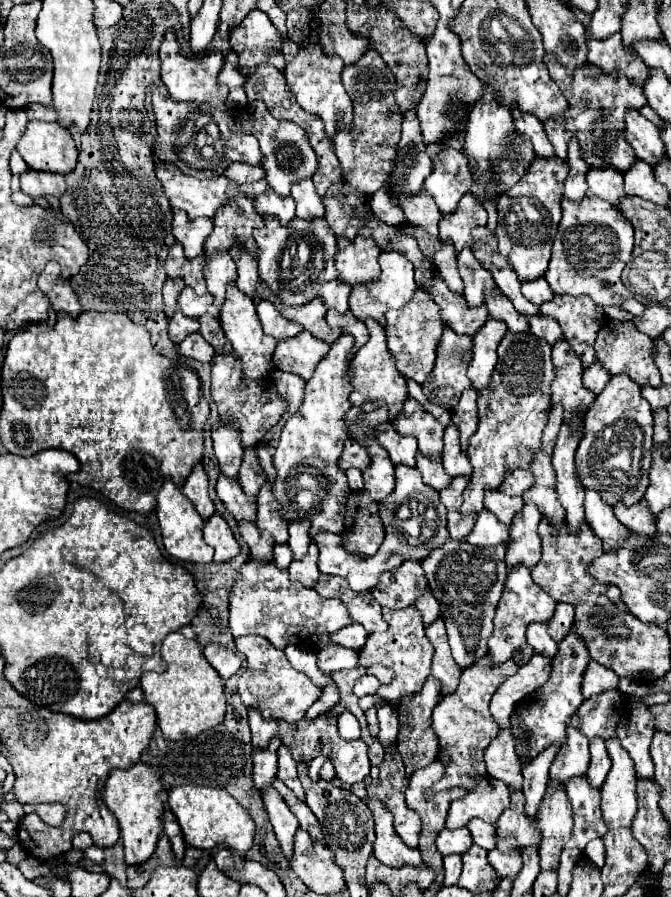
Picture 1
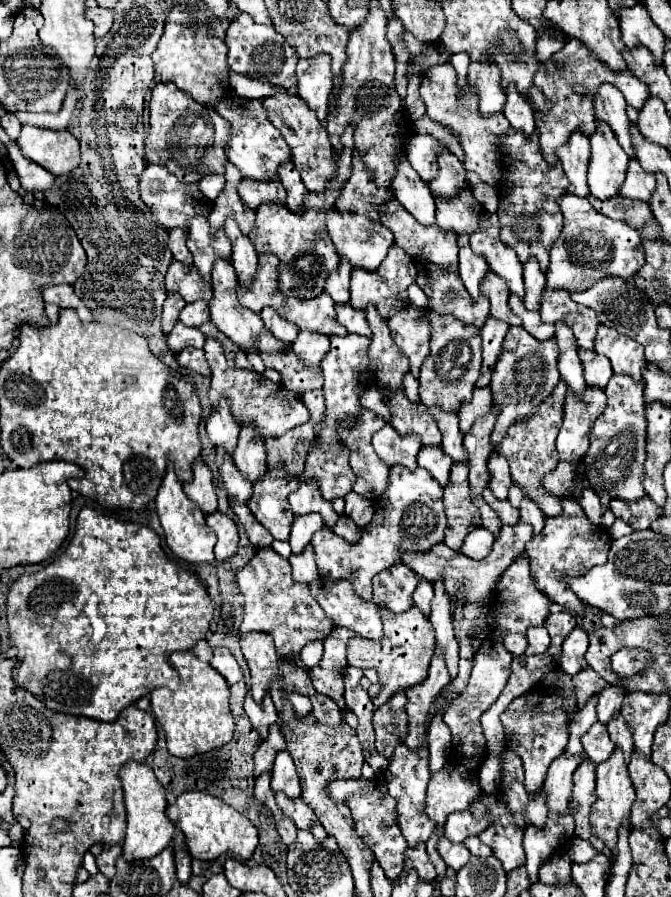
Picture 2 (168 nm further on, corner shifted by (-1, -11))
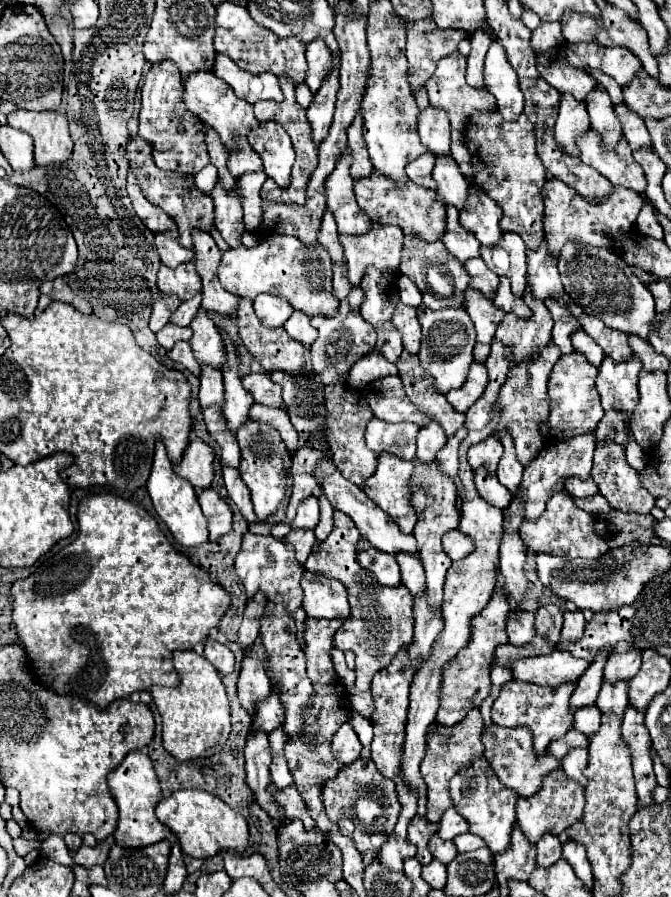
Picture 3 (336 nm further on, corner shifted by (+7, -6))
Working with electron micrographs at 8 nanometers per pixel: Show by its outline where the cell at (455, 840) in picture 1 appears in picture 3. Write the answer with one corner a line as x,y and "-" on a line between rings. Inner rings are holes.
434,834
434,836
430,838
428,846
430,846
432,856
434,856
436,860
440,860
442,864
450,864
450,862
454,860
454,856
458,854
454,842
444,842
442,838
438,838
438,834

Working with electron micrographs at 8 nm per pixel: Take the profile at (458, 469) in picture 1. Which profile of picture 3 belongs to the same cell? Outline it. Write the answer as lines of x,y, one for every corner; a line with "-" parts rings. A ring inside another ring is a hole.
406,350
402,352
402,356
398,358
398,374
402,378
404,390
410,398
410,402
422,410
428,418
436,420
446,436
454,436
456,430
464,424
464,414
458,414
450,402
446,400
446,396
442,394
434,394
434,390
430,390
430,378
426,378
426,374
422,374
422,366
418,362
418,356
406,354

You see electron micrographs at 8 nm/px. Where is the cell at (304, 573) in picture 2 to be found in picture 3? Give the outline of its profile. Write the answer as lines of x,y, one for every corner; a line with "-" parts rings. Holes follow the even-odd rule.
292,530
286,538
284,538
284,542
288,542
290,546
294,546
294,550
296,550
296,560
300,562
300,564
304,564
306,562
306,558
310,556
310,550
312,550
312,546
314,546
314,532
312,530

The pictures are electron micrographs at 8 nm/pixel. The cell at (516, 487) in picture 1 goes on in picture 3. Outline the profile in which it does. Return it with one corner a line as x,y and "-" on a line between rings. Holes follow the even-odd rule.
486,438
484,442
470,446
470,450
468,450
468,462
470,462
472,470
486,468
486,472
490,476
496,474
500,456
502,456
502,444
496,438

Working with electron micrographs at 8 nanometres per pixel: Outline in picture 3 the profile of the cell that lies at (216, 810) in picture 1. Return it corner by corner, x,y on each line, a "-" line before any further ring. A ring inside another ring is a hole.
176,790
156,806
156,816
180,840
180,846
192,858
208,858
220,850
236,850
242,854
248,846
248,822
242,814
234,812
226,802
214,798
204,790

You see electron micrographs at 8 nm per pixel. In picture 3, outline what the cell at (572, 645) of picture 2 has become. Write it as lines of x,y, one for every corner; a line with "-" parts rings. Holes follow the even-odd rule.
566,612
564,614
564,626
562,626
562,640
566,642
576,642
584,636
584,628
586,628
586,622
584,622
584,616
582,612

